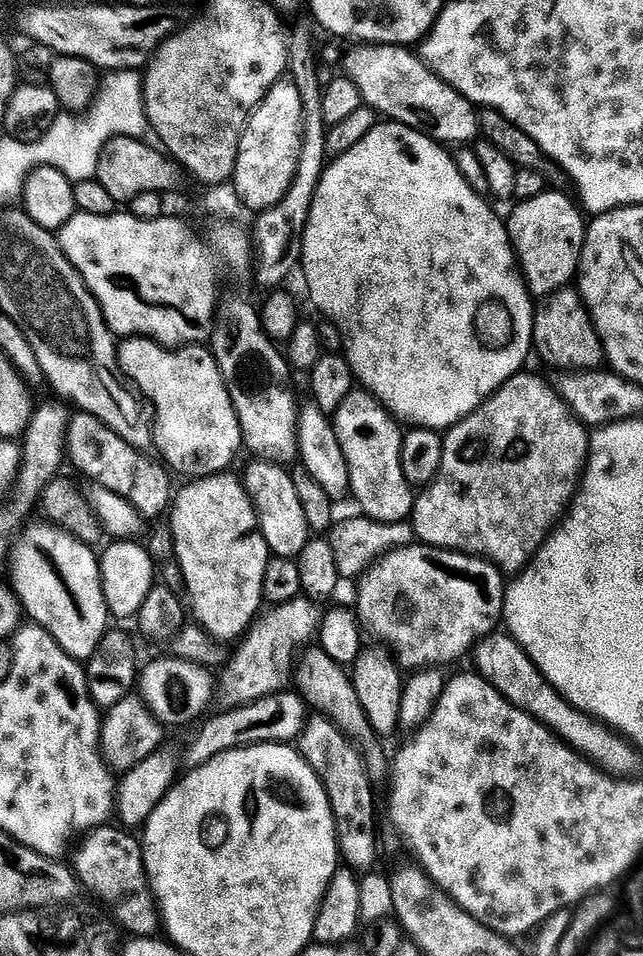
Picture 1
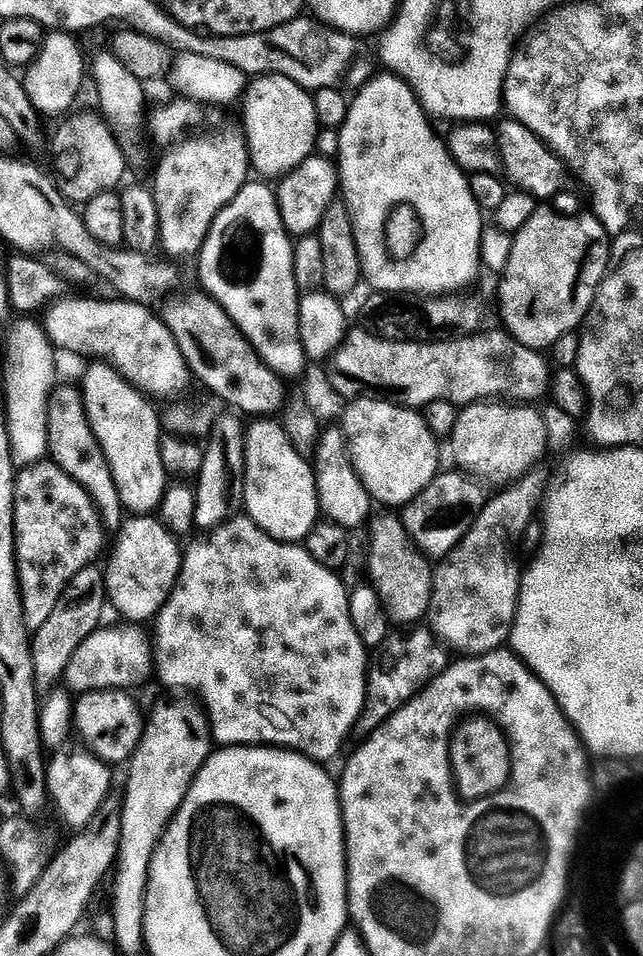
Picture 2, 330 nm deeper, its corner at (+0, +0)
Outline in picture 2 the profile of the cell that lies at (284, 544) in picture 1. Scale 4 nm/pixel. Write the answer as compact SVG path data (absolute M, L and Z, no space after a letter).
M260 418L249 424L244 438L246 515L276 540L307 541L308 531L321 515L313 465L294 448L283 423Z

